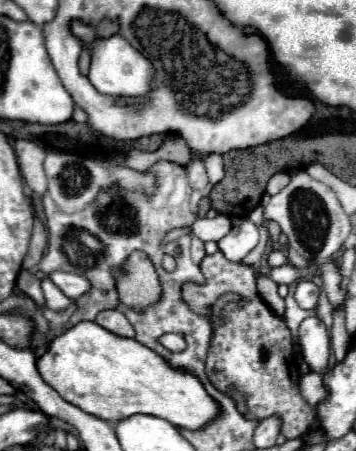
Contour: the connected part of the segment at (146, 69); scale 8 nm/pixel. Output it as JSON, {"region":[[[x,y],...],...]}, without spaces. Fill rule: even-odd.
{"region":[[[72,20],[70,22],[70,32],[84,44],[90,48],[90,72],[88,72],[88,80],[90,84],[106,96],[132,96],[132,98],[140,98],[146,96],[152,90],[152,80],[156,76],[156,70],[152,66],[152,62],[140,54],[124,36],[120,34],[112,34],[108,38],[98,38],[96,28],[90,24],[84,24],[80,20]]]}

